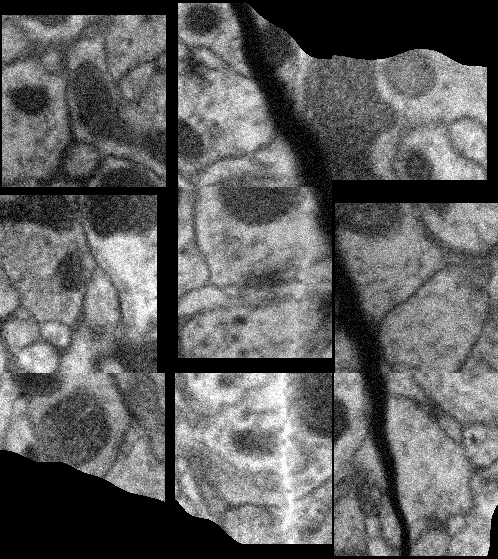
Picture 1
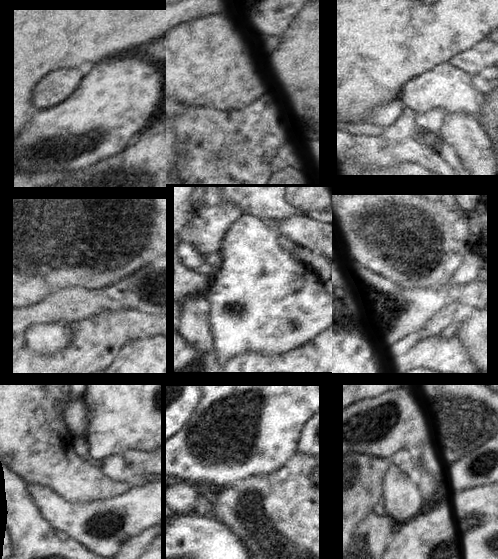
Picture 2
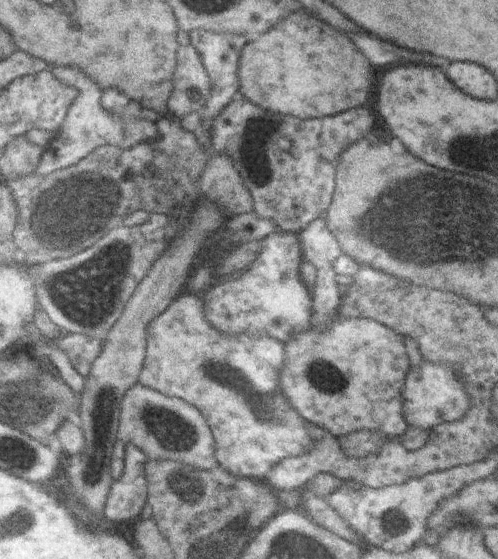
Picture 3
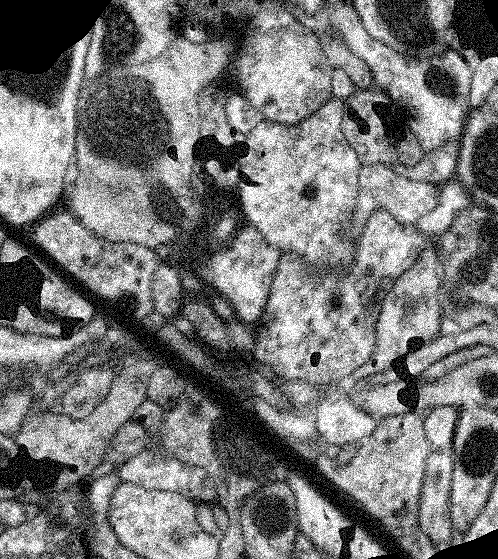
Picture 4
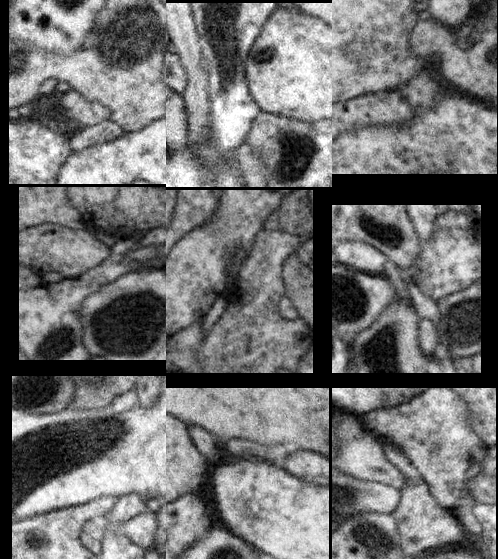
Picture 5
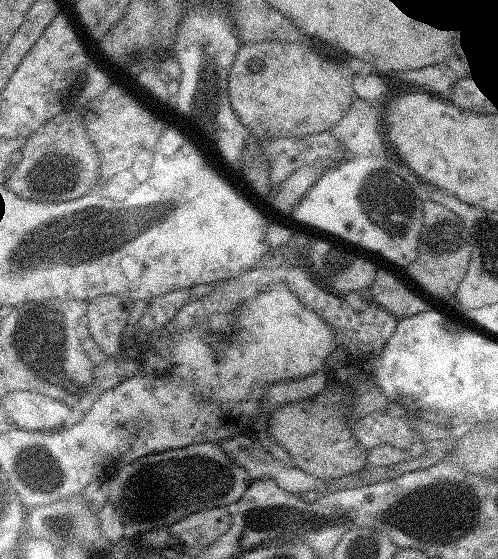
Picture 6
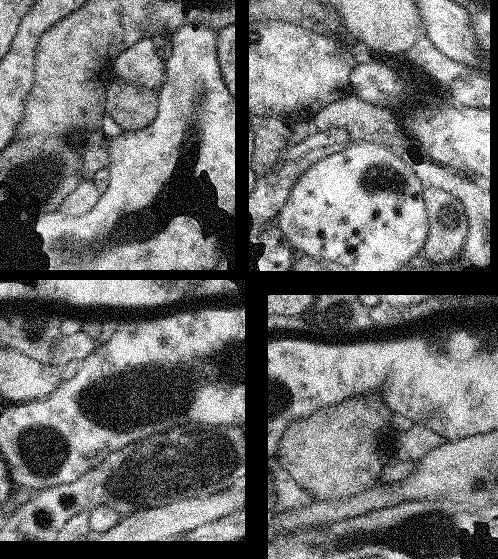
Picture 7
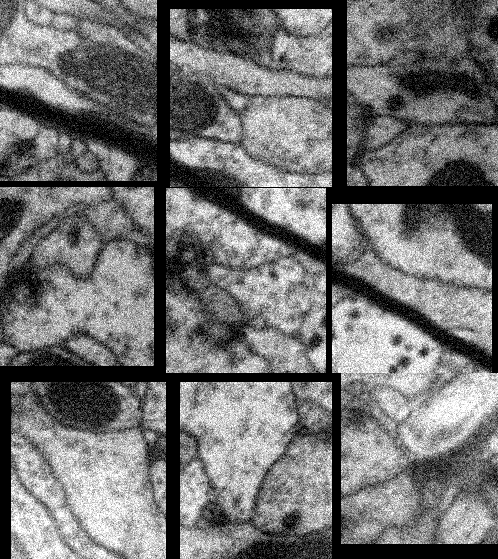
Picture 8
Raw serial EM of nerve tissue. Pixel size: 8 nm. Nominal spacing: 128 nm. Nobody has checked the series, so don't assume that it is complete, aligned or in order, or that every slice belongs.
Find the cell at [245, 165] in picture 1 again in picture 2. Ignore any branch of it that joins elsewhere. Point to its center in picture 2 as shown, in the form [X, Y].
[194, 327]

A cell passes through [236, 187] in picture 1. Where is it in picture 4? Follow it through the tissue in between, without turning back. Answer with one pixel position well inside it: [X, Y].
[244, 269]

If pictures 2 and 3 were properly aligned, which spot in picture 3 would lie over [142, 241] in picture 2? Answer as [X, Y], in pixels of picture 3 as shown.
[378, 232]

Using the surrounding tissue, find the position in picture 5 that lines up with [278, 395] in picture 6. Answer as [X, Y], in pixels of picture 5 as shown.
[432, 421]

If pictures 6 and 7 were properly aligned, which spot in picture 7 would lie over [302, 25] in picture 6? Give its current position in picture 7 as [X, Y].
[300, 3]

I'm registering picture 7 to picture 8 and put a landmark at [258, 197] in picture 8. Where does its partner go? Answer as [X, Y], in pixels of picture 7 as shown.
[306, 386]

